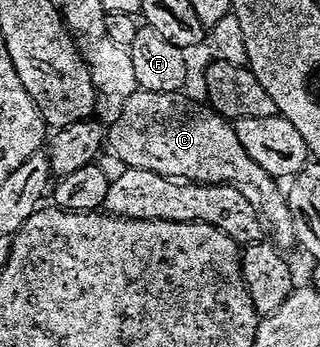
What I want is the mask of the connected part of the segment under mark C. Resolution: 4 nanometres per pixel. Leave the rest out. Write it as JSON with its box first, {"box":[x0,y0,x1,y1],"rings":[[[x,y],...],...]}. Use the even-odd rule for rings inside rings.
{"box":[106,90,296,250],"rings":[[[137,90],[122,106],[118,120],[107,129],[106,144],[110,152],[122,158],[130,168],[138,170],[154,170],[154,174],[168,176],[172,180],[183,180],[194,184],[233,184],[236,189],[249,200],[270,237],[271,243],[277,249],[288,250],[295,245],[296,234],[295,221],[291,208],[288,205],[288,197],[280,190],[277,177],[268,176],[250,154],[238,142],[238,134],[235,127],[211,106],[195,104],[190,97],[184,96],[183,91],[178,92],[145,92]]]}

